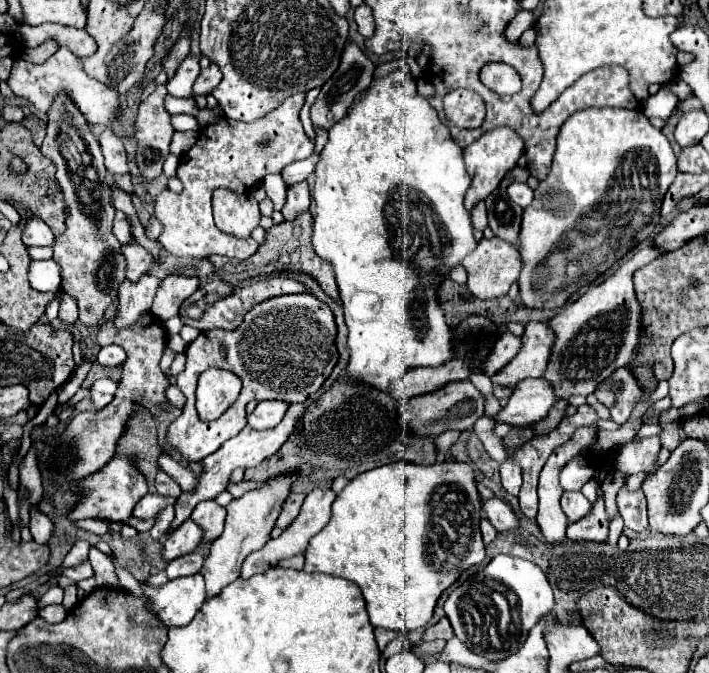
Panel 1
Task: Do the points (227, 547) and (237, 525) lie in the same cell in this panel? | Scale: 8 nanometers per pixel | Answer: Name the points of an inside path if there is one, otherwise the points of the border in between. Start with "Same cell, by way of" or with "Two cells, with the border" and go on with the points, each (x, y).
Same cell, by way of (239, 537)

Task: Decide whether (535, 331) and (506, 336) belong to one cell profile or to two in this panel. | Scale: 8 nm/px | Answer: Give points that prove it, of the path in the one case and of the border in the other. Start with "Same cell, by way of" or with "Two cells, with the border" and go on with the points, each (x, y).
Two cells, with the border (491, 377), (500, 372), (500, 370), (503, 370), (508, 365), (508, 362), (520, 352), (522, 349), (522, 337)

